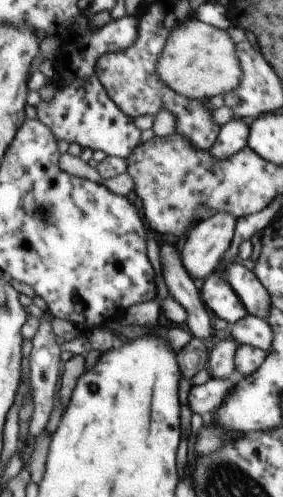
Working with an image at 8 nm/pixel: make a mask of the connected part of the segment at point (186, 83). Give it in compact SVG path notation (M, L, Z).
M196 16L173 28L157 60L159 80L189 100L224 95L241 82L241 65L236 44L226 30L201 22Z

